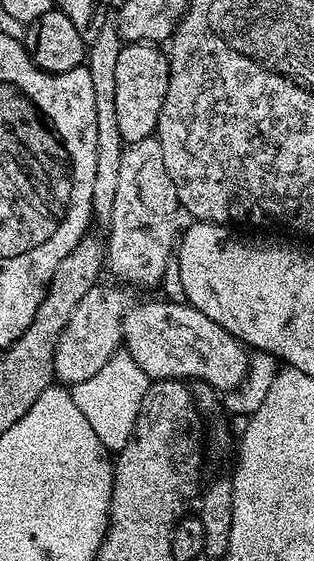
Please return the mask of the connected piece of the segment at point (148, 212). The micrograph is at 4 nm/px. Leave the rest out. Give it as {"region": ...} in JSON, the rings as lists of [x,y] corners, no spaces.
{"region":[[[153,137],[127,144],[119,166],[113,217],[106,230],[107,274],[121,279],[116,280],[121,284],[129,283],[124,284],[129,288],[158,286],[168,267],[170,271],[174,259],[178,228],[181,226],[180,215],[182,208],[178,193],[174,189],[174,181],[170,181],[170,173],[166,173],[160,142]]]}

